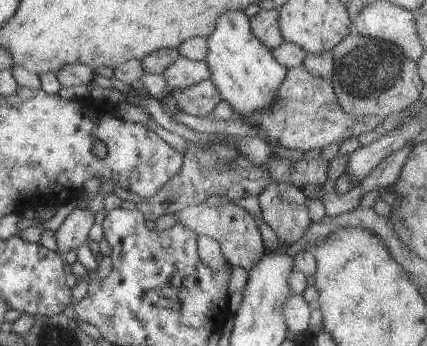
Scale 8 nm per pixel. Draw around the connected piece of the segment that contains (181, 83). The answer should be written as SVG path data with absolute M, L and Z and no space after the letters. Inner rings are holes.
M180 56L163 73L164 81L172 89L186 89L191 85L211 79L210 67L205 60L191 60Z

